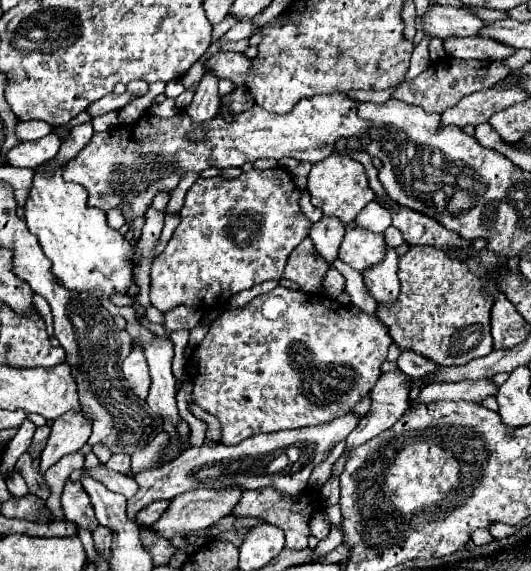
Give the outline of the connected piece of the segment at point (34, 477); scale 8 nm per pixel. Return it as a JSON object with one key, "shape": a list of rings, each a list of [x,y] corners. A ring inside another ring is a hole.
{"shape":[[[26,451],[24,455],[20,455],[18,463],[16,463],[16,471],[24,477],[24,481],[28,483],[28,489],[38,495],[38,497],[44,497],[48,499],[50,495],[50,489],[46,487],[44,479],[42,479],[42,473],[40,473],[40,459],[38,457],[32,457],[30,451]]]}

